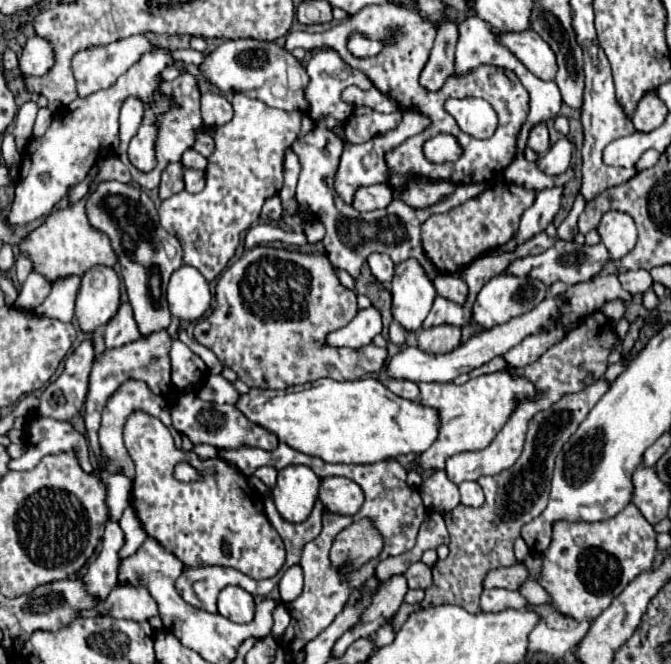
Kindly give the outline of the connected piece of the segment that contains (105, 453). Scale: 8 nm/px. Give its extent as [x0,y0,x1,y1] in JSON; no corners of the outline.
[97,381,181,481]

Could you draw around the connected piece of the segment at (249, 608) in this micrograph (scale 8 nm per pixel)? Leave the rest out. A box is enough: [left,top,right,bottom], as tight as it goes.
[219,585,255,623]

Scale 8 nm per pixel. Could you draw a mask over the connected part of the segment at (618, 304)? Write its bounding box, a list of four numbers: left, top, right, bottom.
[601,299,625,321]

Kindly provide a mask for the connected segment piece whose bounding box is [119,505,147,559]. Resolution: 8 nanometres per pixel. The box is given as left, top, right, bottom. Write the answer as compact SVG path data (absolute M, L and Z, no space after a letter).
M131 505L123 511L123 517L119 519L119 525L121 525L123 533L125 533L125 545L123 545L121 553L119 553L119 557L125 559L125 557L133 555L141 547L141 543L147 539L147 533L145 533L141 521L135 517L135 511L131 509Z

